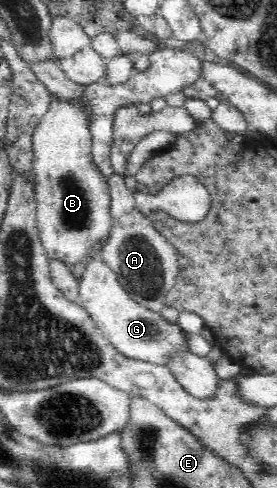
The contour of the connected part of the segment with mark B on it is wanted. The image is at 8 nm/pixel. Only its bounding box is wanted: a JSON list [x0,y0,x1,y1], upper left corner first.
[31,96,111,267]

